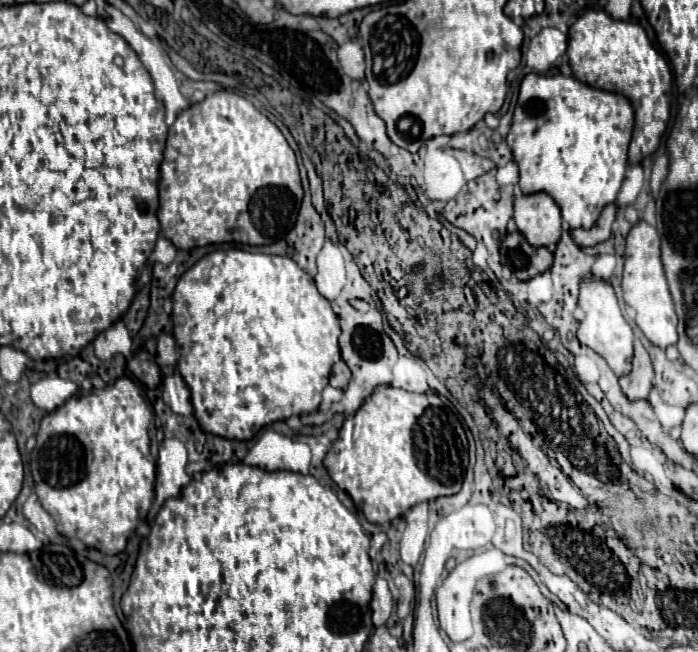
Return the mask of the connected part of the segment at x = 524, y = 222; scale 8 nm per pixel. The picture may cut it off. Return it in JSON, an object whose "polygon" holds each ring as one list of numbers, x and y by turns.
{"polygon":[[529,194,515,200,515,222,517,230,535,248,559,242,561,236,561,210,549,194]]}

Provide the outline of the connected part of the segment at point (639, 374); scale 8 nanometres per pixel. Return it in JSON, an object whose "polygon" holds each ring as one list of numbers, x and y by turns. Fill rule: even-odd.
{"polygon":[[635,340,635,358,629,374,619,378,619,386,629,400,647,400,653,388,653,364,639,340]]}

